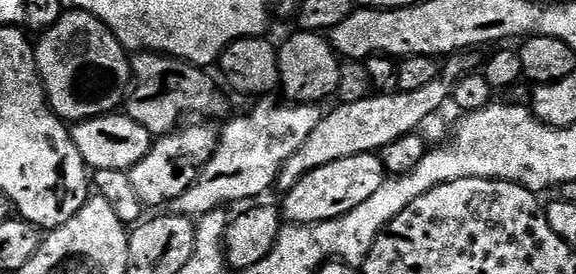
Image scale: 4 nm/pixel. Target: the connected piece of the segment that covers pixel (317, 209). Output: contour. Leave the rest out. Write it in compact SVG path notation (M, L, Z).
M368 151L359 153L355 157L339 157L339 161L331 161L329 165L319 165L317 169L311 169L302 179L295 181L292 189L284 192L282 199L285 200L279 203L279 210L282 216L293 225L308 225L338 219L351 213L351 209L363 205L363 201L367 201L367 197L372 197L385 184L386 178L387 172L380 154Z

